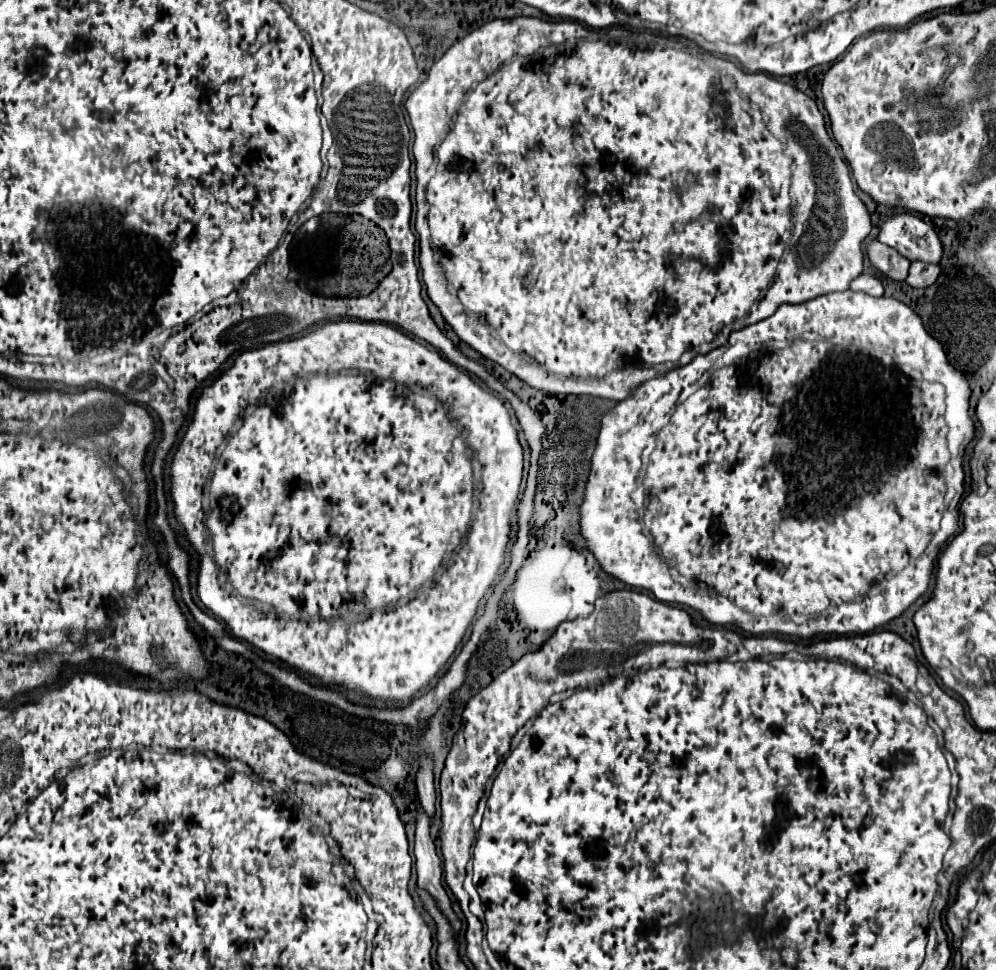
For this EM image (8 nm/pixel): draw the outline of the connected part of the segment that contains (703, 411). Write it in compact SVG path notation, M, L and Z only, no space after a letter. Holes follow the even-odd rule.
M852 290L824 294L820 298L814 298L796 306L784 304L770 318L760 320L752 326L746 326L738 332L732 332L730 340L722 348L716 348L706 356L696 356L688 366L676 368L664 378L648 380L640 388L636 388L632 398L618 402L602 418L598 446L592 456L594 466L592 466L592 474L588 476L586 496L580 508L582 536L588 542L588 550L598 558L600 566L610 576L630 586L638 586L638 588L654 592L654 596L660 602L678 602L678 604L690 606L702 612L706 620L718 626L732 624L746 632L752 632L752 635L784 632L784 634L794 634L800 638L872 632L874 628L900 616L926 590L926 586L930 584L932 562L940 546L948 540L950 534L954 534L954 522L958 520L956 506L962 498L962 478L964 478L962 454L966 444L974 438L974 422L968 416L968 400L970 400L970 388L966 378L948 362L940 342L928 336L920 316L906 304L894 298L886 298L886 296L872 298L866 292L852 292ZM770 342L783 342L783 348L776 345L775 348L762 348Z

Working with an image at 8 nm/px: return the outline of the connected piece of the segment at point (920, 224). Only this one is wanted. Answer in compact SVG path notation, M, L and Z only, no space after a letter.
M912 212L888 216L880 226L878 240L896 248L908 260L938 264L942 258L942 244L934 226Z

